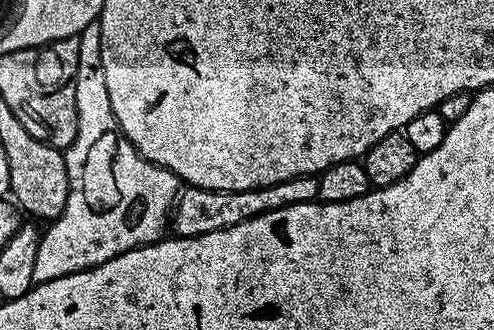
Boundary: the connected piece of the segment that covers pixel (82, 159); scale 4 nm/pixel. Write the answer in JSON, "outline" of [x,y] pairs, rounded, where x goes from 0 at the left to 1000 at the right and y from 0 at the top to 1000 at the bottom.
{"outline":[[[194,67],[176,82],[174,97],[162,97],[160,148],[156,152],[156,248],[152,270],[156,273],[156,418],[148,418],[148,430],[132,452],[136,479],[136,524],[140,527],[140,600],[132,612],[132,636],[113,661],[101,670],[85,694],[79,755],[75,758],[75,806],[71,809],[71,861],[89,861],[107,842],[132,842],[132,830],[148,830],[164,818],[180,818],[188,806],[196,806],[204,794],[213,794],[221,782],[237,782],[237,770],[253,770],[271,752],[283,752],[287,739],[310,739],[316,727],[332,712],[330,700],[340,700],[342,658],[352,633],[356,603],[366,579],[366,548],[362,536],[352,533],[338,509],[318,503],[310,491],[302,491],[273,452],[261,430],[261,418],[253,418],[253,406],[241,391],[237,358],[229,345],[229,309],[221,309],[221,273],[213,264],[213,212],[204,188],[204,79]]]}

